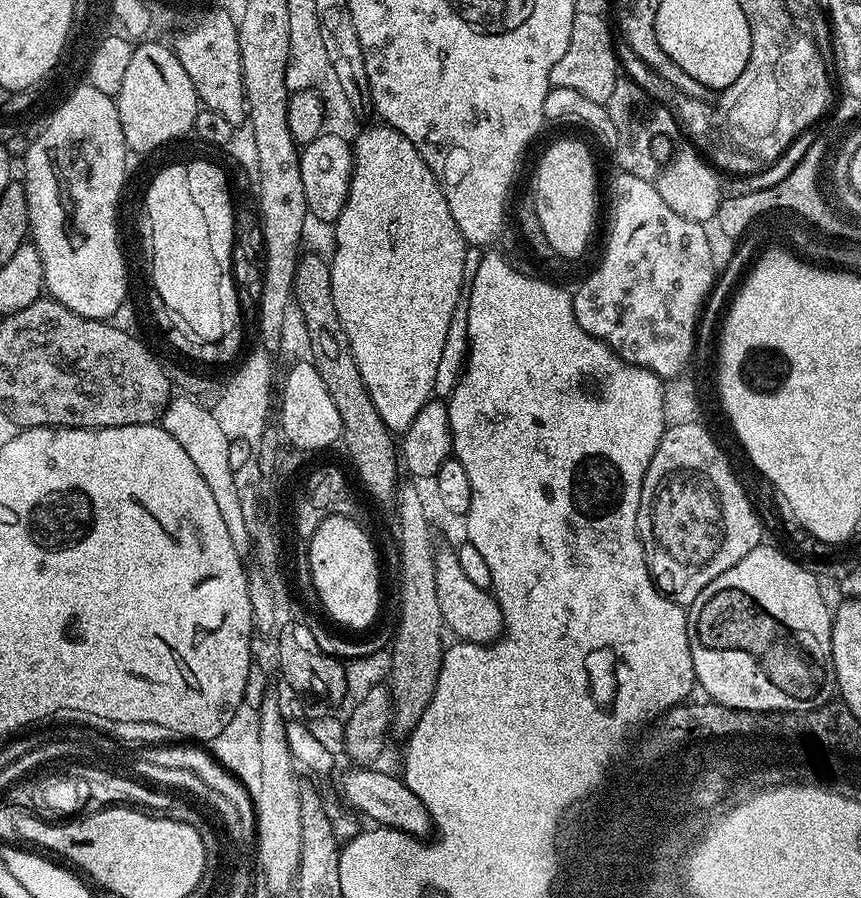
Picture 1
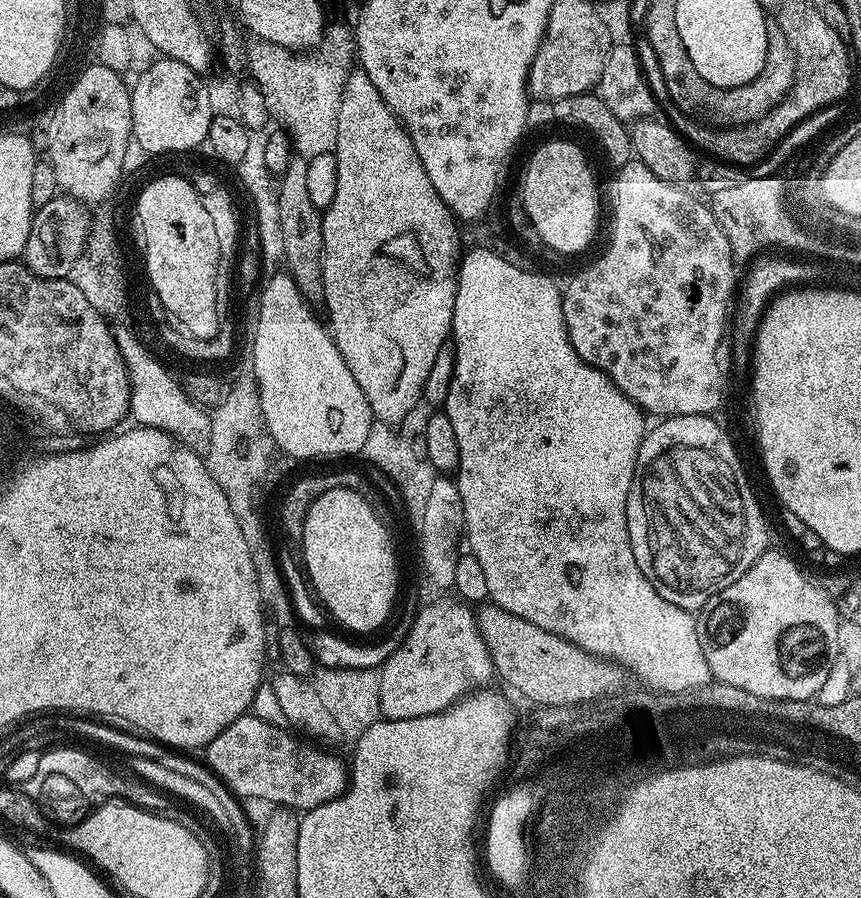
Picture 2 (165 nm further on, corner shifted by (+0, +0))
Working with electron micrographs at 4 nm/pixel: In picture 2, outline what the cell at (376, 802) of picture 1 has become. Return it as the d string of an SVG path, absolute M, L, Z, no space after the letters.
M250 712L245 713L243 716L239 716L238 719L235 719L230 726L225 728L225 730L220 731L219 734L217 734L215 738L213 738L211 742L206 745L204 750L205 761L207 762L209 768L212 769L212 771L215 772L215 774L227 785L229 791L232 791L237 796L246 800L263 799L264 801L268 801L277 807L296 812L305 812L310 809L317 808L320 805L324 805L328 801L336 800L337 797L345 791L350 779L350 772L345 764L345 761L343 764L338 757L332 755L335 753L332 753L323 747L311 746L305 739L302 739L301 737L298 739L288 731L289 729L286 729L285 727L276 727L275 725L272 725L264 720L260 720L260 718L254 716Z

